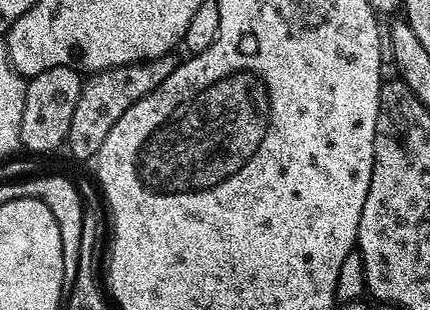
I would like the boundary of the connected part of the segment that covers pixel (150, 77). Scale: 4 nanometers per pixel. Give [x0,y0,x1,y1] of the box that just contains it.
[65,53,176,163]

